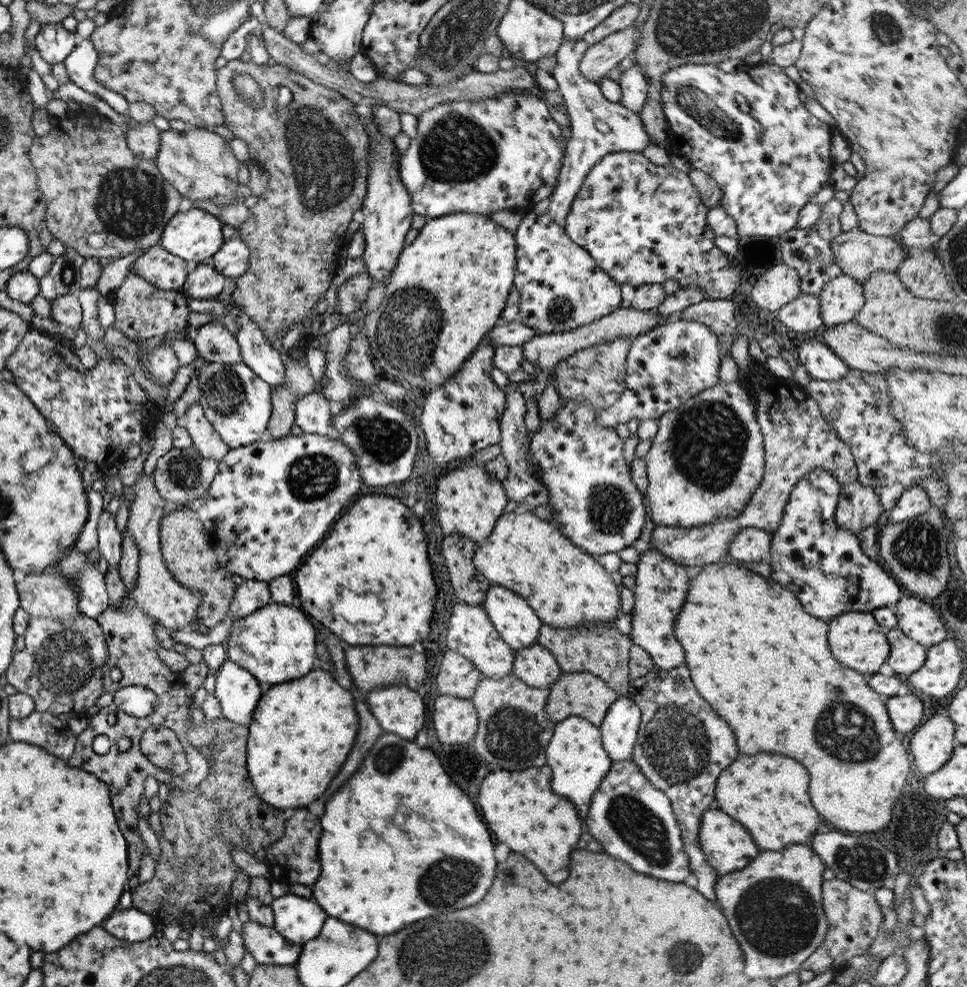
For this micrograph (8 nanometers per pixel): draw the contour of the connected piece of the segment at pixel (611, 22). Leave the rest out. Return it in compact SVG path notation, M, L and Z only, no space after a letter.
M623 3L619 8L612 10L597 26L594 26L582 39L589 45L599 42L612 32L631 26L637 16L639 7L636 4Z

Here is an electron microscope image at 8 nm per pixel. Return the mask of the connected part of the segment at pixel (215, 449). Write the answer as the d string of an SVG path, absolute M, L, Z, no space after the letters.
M199 402L191 403L184 411L181 424L191 437L192 446L198 454L219 462L230 448L218 437L200 406Z

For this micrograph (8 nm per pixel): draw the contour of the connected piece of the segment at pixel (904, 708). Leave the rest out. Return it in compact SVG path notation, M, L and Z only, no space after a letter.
M913 694L907 696L893 696L884 700L886 714L891 720L895 732L911 734L922 722L923 708L921 700Z

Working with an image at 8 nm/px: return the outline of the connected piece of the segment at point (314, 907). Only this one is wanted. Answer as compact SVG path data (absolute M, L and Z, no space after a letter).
M287 893L274 898L269 904L272 910L272 927L291 944L305 944L315 938L328 917L313 900Z

